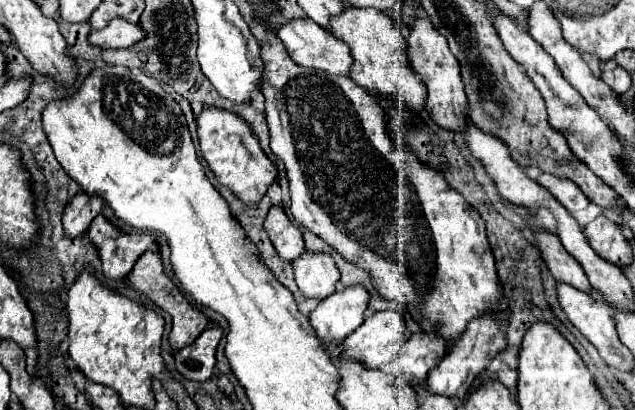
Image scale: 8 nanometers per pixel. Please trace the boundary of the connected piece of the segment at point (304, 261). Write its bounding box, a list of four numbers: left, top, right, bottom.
[291,250,339,298]

